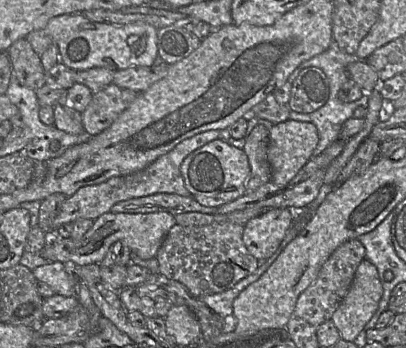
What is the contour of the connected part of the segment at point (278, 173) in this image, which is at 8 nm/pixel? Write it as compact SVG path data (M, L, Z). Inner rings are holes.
M288 119L274 124L268 143L271 181L281 185L292 180L313 156L318 141L317 128L310 122Z

